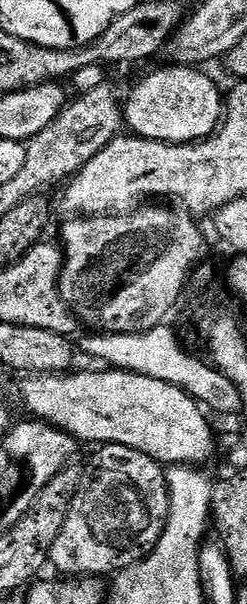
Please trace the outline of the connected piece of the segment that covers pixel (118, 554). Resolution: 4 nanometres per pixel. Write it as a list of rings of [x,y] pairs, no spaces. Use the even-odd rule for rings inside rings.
[[[100,445],[97,453],[93,455],[92,462],[89,463],[88,469],[83,470],[80,478],[80,486],[74,495],[74,499],[68,508],[66,519],[62,523],[62,531],[58,531],[58,539],[54,539],[54,543],[48,552],[48,560],[51,568],[56,568],[57,574],[63,575],[68,579],[79,579],[81,577],[98,577],[103,578],[104,573],[107,575],[115,575],[122,569],[129,569],[131,565],[135,565],[138,561],[143,561],[145,557],[151,553],[152,548],[158,543],[158,539],[162,535],[164,525],[168,521],[168,479],[166,476],[165,466],[160,462],[150,459],[150,455],[146,455],[142,451],[134,451],[130,447],[122,447],[121,445]]]

